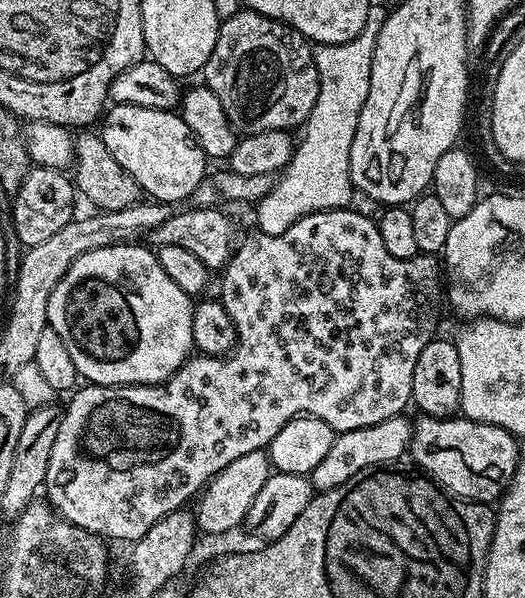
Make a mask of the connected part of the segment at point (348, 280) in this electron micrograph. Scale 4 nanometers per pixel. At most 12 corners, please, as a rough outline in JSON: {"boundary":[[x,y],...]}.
{"boundary":[[353,209],[252,232],[237,344],[85,384],[44,497],[138,542],[292,418],[398,417],[443,306]]}

